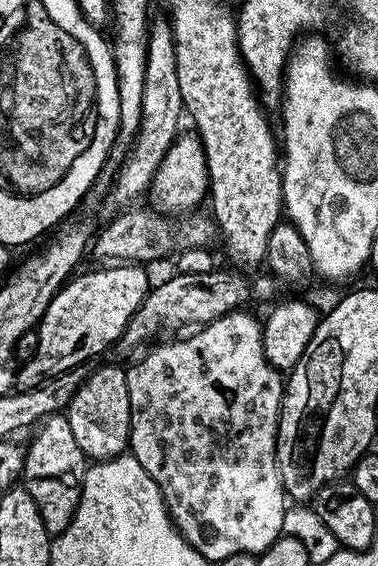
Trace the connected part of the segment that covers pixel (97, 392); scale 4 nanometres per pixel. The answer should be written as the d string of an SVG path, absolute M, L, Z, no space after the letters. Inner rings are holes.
M118 366L91 369L86 375L86 383L78 389L76 396L72 396L65 415L72 428L72 436L76 436L76 444L80 444L87 459L105 460L127 453L130 444L130 401L126 370Z

